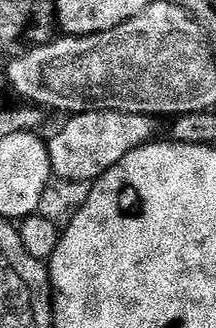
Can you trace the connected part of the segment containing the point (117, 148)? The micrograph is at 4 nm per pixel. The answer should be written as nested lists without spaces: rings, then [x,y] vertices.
[[[80,112],[55,137],[50,137],[47,149],[51,155],[51,171],[59,180],[94,182],[110,168],[117,166],[125,154],[137,150],[142,144],[156,139],[156,117],[132,112]]]

